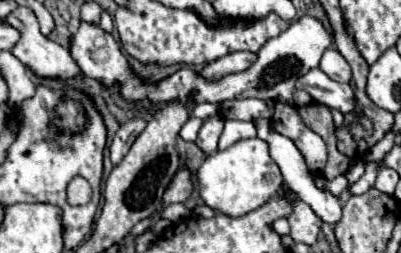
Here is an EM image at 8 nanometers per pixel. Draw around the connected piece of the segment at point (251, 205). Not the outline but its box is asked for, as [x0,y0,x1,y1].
[196,138,284,218]

